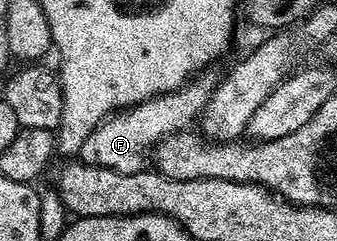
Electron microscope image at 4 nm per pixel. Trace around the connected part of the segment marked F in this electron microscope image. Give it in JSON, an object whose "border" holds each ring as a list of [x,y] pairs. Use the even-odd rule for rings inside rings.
{"border":[[[195,76],[182,85],[179,90],[159,94],[147,102],[139,102],[136,108],[127,108],[110,115],[88,132],[88,140],[80,148],[77,157],[84,164],[100,168],[112,168],[112,172],[136,172],[147,165],[146,153],[153,151],[159,142],[168,136],[189,131],[190,126],[199,121],[202,109],[208,104],[210,94],[214,91],[215,79]]]}

